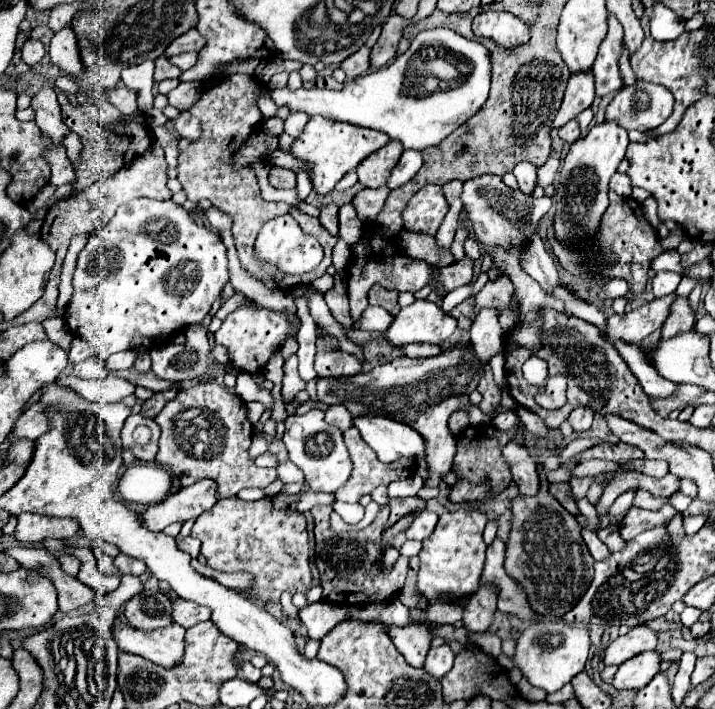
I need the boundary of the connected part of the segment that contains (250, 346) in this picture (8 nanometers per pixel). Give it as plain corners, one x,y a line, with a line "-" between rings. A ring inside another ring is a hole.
252,303
252,305
242,305
238,307
234,313
230,313
222,327
214,333
216,343
228,347
230,351
230,359
232,365
240,371
248,371
248,373
258,373
264,369
268,357
284,343
284,339
292,333
288,319
282,313
274,313
268,309
262,309
260,305
-
260,359
260,363
256,363

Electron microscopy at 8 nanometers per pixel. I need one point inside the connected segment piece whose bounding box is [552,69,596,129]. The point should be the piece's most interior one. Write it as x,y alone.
580,93

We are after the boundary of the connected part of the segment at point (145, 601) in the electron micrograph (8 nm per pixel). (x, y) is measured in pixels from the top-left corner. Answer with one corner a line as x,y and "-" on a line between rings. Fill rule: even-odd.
144,589
142,593
134,595
126,607
124,615
134,629
144,633
170,627
172,621
172,601
160,589

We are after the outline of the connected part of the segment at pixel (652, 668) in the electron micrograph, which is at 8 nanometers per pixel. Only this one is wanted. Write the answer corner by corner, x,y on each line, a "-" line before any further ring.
644,651
626,659
618,673
614,675
614,687
618,689
642,689
646,687
656,673
660,673
660,653
658,651

